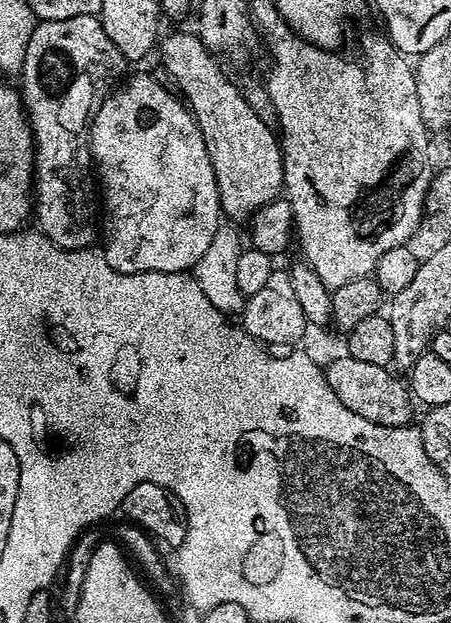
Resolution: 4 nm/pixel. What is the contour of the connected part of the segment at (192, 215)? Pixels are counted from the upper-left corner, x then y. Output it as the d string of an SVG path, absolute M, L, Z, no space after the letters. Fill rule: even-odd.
M134 76L130 81L128 80L111 91L105 102L98 107L98 113L90 121L90 155L96 165L97 179L100 181L100 196L104 201L104 216L105 219L106 216L110 219L110 225L107 228L105 225L104 228L106 261L108 266L112 266L124 274L136 274L137 272L189 273L194 264L200 262L200 257L203 256L204 250L208 250L208 246L212 242L212 234L216 234L220 223L216 174L212 170L212 162L208 158L208 150L204 146L204 138L200 134L198 124L194 121L194 115L190 113L189 107L169 87L166 89L160 81L153 80L150 76Z

